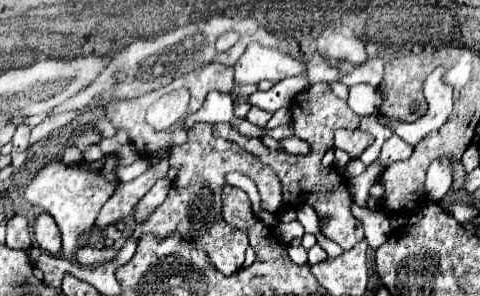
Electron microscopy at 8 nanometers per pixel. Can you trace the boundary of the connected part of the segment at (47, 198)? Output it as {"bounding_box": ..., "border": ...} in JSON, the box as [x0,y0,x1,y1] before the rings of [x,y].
{"bounding_box":[25,154,119,258],"border":[[[107,154],[95,162],[77,162],[77,164],[63,164],[63,162],[49,162],[45,170],[41,170],[25,190],[25,200],[49,212],[57,222],[63,238],[63,256],[73,258],[77,252],[77,240],[85,228],[91,228],[101,206],[113,196],[119,180],[117,180],[117,158]]]}

